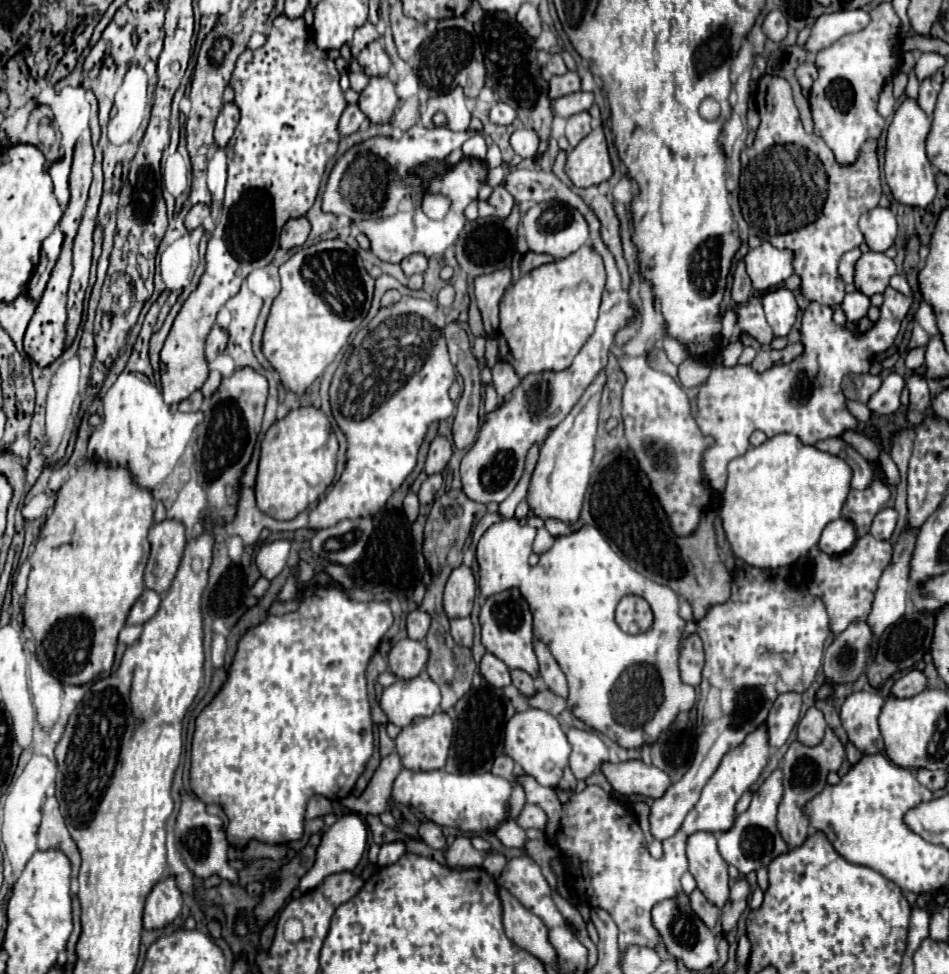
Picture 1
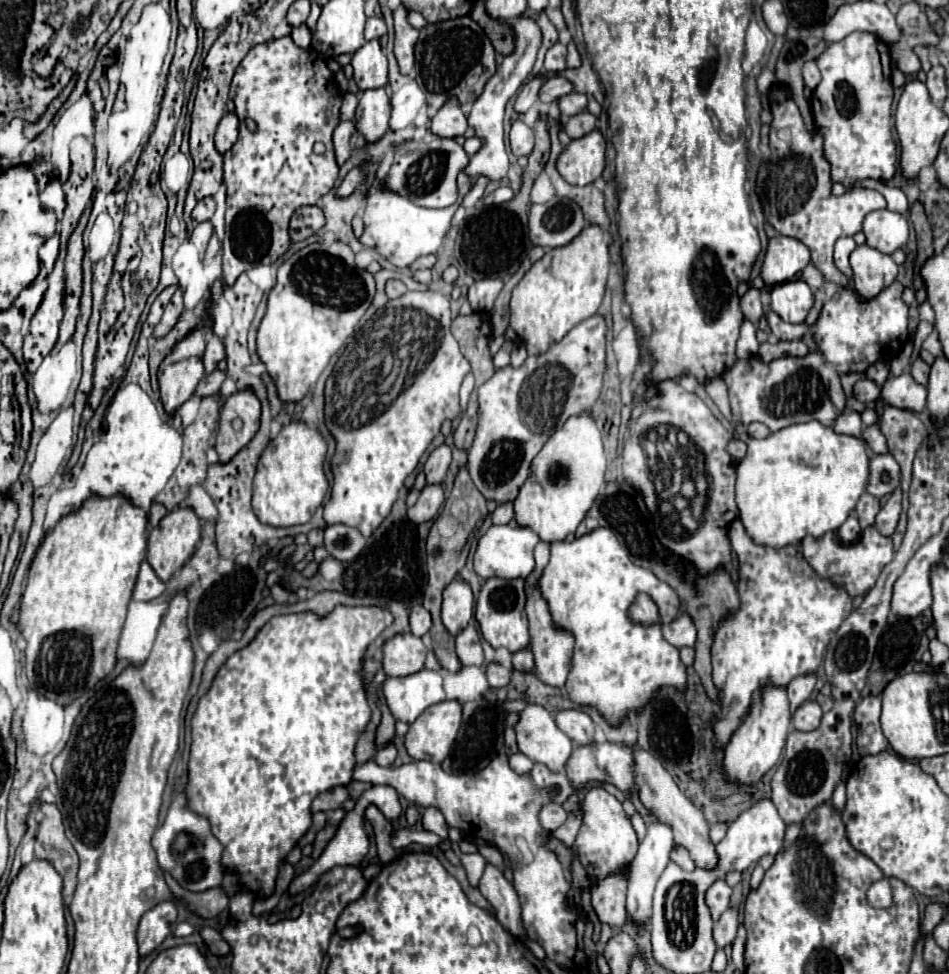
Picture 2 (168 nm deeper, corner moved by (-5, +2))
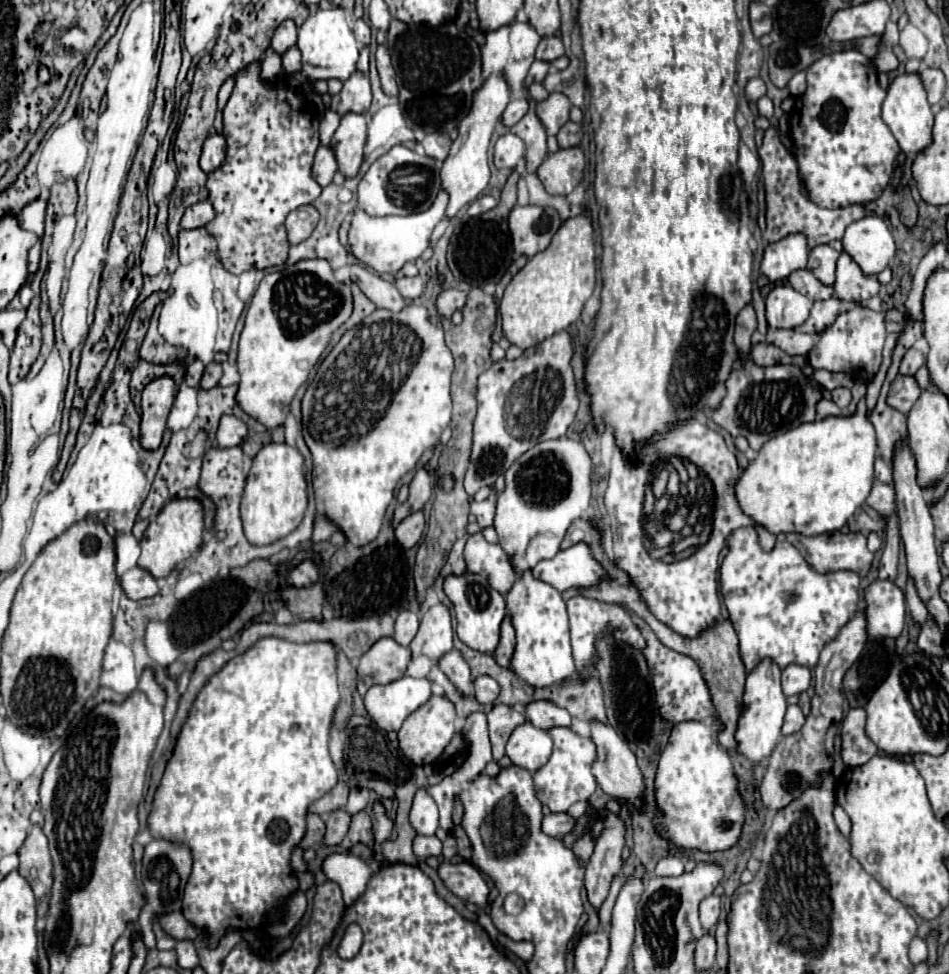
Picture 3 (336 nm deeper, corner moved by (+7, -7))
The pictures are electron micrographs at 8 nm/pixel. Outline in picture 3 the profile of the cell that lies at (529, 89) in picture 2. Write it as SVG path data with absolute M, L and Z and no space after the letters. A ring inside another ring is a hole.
M535 59L533 65L531 65L531 69L529 69L529 75L527 75L525 85L531 85L533 81L543 81L545 75L549 73L549 69L551 69L551 63L549 63L549 61L539 61L539 59Z

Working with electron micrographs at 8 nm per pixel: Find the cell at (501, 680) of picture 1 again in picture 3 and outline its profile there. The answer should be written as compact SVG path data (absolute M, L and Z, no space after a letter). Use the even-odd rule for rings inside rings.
M477 677L475 679L475 699L481 705L491 705L499 695L499 685L493 677Z

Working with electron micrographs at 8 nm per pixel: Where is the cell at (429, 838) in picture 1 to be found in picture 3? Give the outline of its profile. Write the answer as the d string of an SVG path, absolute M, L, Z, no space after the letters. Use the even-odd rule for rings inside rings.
M425 787L417 789L413 797L413 807L409 813L411 825L417 829L419 835L435 835L439 827L439 811L433 797L427 793Z

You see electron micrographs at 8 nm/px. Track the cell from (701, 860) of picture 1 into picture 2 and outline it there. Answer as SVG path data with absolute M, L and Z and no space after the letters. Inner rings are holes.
M633 748L633 756L635 756L635 770L637 770L637 788L639 788L639 796L641 796L641 802L655 812L655 816L663 822L667 822L671 828L673 828L673 834L675 834L675 844L679 846L685 846L687 852L691 854L693 862L697 868L703 868L703 870L715 870L717 868L717 862L719 862L719 856L715 852L715 844L711 842L709 838L709 822L705 820L703 812L693 806L687 796L681 794L681 790L677 788L677 784L673 782L671 774L649 754L649 752L643 752L639 748Z

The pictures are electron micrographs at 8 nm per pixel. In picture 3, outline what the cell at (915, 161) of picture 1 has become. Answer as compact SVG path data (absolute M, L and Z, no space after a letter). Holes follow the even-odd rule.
M903 73L893 79L887 89L887 97L881 105L881 117L895 135L901 151L905 153L919 153L931 143L931 129L933 129L933 113L927 101L927 91L921 83L919 73Z

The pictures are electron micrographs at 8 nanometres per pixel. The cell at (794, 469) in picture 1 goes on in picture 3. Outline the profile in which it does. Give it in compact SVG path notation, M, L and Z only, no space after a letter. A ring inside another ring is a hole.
M865 399L857 403L853 415L829 415L825 419L815 419L813 423L801 423L795 429L785 431L769 439L757 453L757 459L739 477L735 485L735 495L741 509L753 517L757 523L765 525L771 533L801 533L801 535L821 535L839 531L857 507L865 503L873 485L873 463L877 455L875 429L867 417Z

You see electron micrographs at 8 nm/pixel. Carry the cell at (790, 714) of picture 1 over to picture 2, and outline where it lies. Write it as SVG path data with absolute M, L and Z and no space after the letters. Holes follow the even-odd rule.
M815 674L797 676L795 680L791 680L791 684L787 686L787 698L789 698L791 714L811 696L813 688L815 688Z

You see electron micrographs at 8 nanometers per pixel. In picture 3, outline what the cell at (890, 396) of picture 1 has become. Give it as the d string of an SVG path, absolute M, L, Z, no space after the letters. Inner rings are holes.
M897 375L891 383L891 391L887 397L887 403L891 407L895 407L897 411L901 411L903 415L909 413L909 409L913 407L913 403L919 399L921 395L921 387L917 385L915 377L909 375Z

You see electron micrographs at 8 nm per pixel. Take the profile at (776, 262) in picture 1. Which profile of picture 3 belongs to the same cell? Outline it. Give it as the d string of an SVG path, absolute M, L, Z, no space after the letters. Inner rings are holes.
M793 233L781 241L769 243L763 253L761 273L771 279L771 283L789 277L797 269L805 269L809 257L809 245L805 235Z

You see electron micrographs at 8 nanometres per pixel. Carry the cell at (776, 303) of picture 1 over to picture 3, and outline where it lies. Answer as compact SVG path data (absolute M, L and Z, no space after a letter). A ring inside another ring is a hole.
M791 285L775 287L767 297L767 321L769 327L793 329L799 327L811 311L813 301L795 291Z

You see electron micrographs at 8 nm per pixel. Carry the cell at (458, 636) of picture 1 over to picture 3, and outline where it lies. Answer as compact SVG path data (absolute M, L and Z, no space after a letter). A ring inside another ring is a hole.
M457 649L449 651L439 661L439 669L455 685L455 689L459 691L459 695L463 695L463 697L473 695L473 681L471 681L471 675L469 675L469 665L465 663L465 659L461 657L461 653Z

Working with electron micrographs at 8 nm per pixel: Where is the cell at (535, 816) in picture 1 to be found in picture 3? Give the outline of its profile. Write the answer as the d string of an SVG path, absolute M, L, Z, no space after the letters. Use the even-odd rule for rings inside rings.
M551 813L547 817L543 817L543 833L551 835L551 837L563 837L567 833L573 831L575 827L575 819L569 813Z

